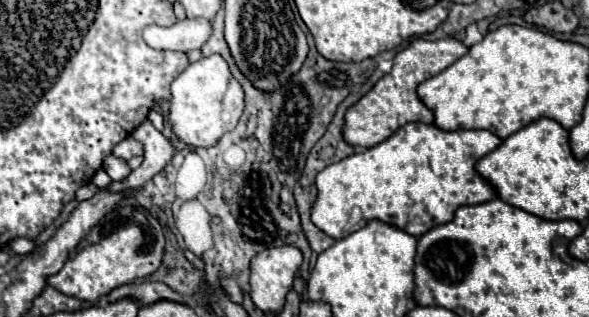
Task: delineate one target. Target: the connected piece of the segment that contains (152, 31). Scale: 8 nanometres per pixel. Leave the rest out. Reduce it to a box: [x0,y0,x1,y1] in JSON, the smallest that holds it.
[143,19,211,51]

